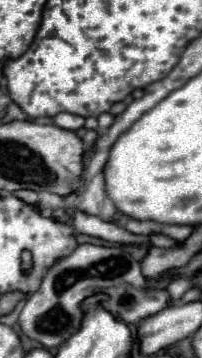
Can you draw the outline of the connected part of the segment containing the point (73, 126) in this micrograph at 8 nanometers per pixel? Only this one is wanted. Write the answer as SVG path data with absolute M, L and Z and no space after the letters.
M63 112L63 114L59 114L59 116L53 118L53 124L57 124L59 128L65 128L65 130L79 130L85 124L85 118Z

